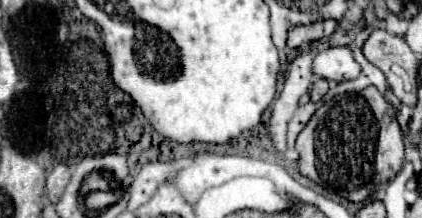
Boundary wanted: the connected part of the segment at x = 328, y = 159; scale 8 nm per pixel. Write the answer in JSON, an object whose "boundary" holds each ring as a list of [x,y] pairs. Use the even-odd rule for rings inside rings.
{"boundary":[[[369,86],[361,92],[339,94],[313,114],[297,136],[299,170],[331,194],[351,202],[367,202],[379,184],[397,176],[403,166],[403,128],[397,120],[397,108]]]}

